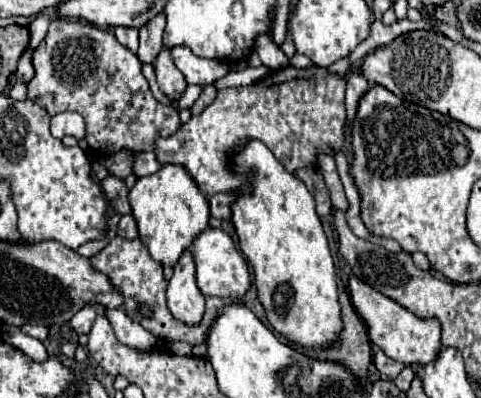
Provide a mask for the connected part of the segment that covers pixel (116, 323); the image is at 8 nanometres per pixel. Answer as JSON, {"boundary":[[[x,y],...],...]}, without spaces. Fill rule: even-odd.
{"boundary":[[[106,310],[106,318],[112,322],[112,328],[118,336],[118,340],[130,348],[136,350],[152,350],[156,346],[156,338],[152,332],[146,332],[140,324],[134,324],[134,320],[130,320],[124,310]]]}

